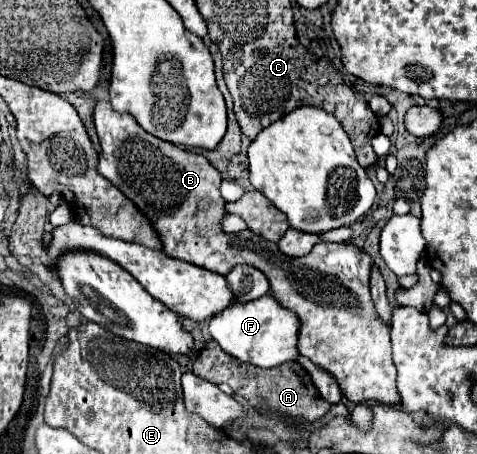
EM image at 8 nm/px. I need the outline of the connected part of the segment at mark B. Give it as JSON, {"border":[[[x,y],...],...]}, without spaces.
{"border":[[[99,101],[95,107],[95,127],[101,141],[101,155],[99,155],[99,173],[115,183],[145,215],[151,219],[153,227],[161,235],[163,251],[169,257],[189,261],[197,267],[205,267],[207,271],[227,275],[235,265],[251,265],[269,279],[271,289],[277,289],[277,301],[295,311],[301,321],[299,331],[299,353],[309,357],[315,365],[329,371],[339,387],[341,393],[351,403],[361,401],[379,401],[383,405],[397,407],[401,405],[399,391],[395,385],[395,363],[391,359],[391,341],[389,341],[389,325],[379,323],[379,315],[375,315],[375,307],[369,293],[369,269],[371,257],[355,247],[353,243],[325,243],[319,241],[311,253],[305,257],[285,257],[275,243],[255,235],[253,231],[245,229],[235,235],[227,235],[221,231],[221,219],[225,217],[225,201],[221,199],[219,185],[221,175],[219,171],[197,153],[189,153],[177,145],[161,141],[147,131],[143,131],[131,115],[121,115],[111,109],[107,101]]]}

